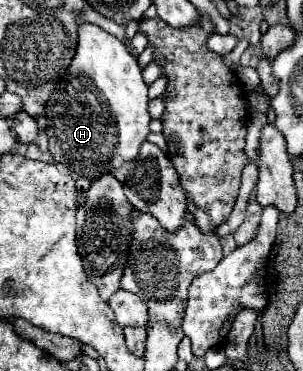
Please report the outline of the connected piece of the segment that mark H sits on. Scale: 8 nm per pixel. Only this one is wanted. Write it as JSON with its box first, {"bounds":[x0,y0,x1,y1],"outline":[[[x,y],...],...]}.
{"bounds":[46,23,150,179],"outline":[[[82,23],[76,55],[46,105],[48,151],[56,163],[68,167],[74,175],[98,179],[138,157],[150,133],[148,101],[142,69],[126,45],[98,25]]]}

